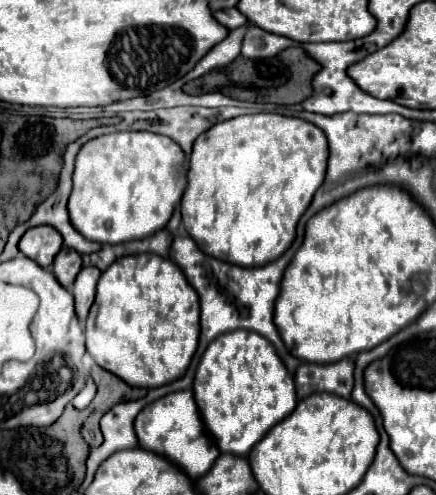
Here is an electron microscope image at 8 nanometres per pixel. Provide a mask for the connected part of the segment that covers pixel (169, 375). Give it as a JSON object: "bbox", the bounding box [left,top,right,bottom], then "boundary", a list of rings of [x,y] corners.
{"bbox":[87,254,199,388],"boundary":[[[159,254],[123,256],[99,278],[97,296],[87,318],[87,352],[111,374],[129,386],[157,388],[181,378],[199,344],[199,298],[183,276],[183,270]]]}

